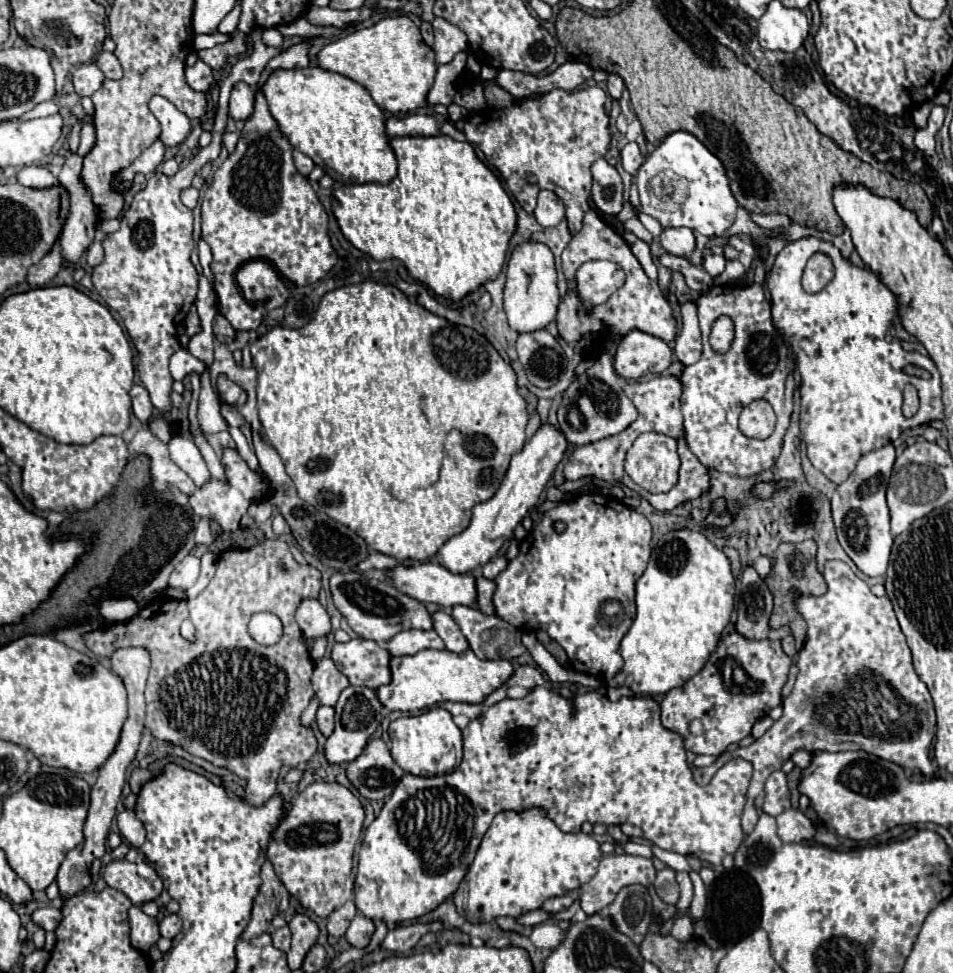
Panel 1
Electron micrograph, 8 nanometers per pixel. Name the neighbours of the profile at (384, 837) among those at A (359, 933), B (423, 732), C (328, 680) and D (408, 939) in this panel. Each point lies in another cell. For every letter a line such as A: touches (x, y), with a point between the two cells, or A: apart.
A: touches (365, 916)
B: touches (442, 773)
C: apart
D: touches (404, 922)

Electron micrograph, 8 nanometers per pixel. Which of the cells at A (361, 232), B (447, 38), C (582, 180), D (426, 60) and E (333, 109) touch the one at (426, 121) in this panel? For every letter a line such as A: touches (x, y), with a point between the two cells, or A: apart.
A: touches (416, 136)
B: apart
C: apart
D: touches (404, 114)
E: touches (385, 128)

